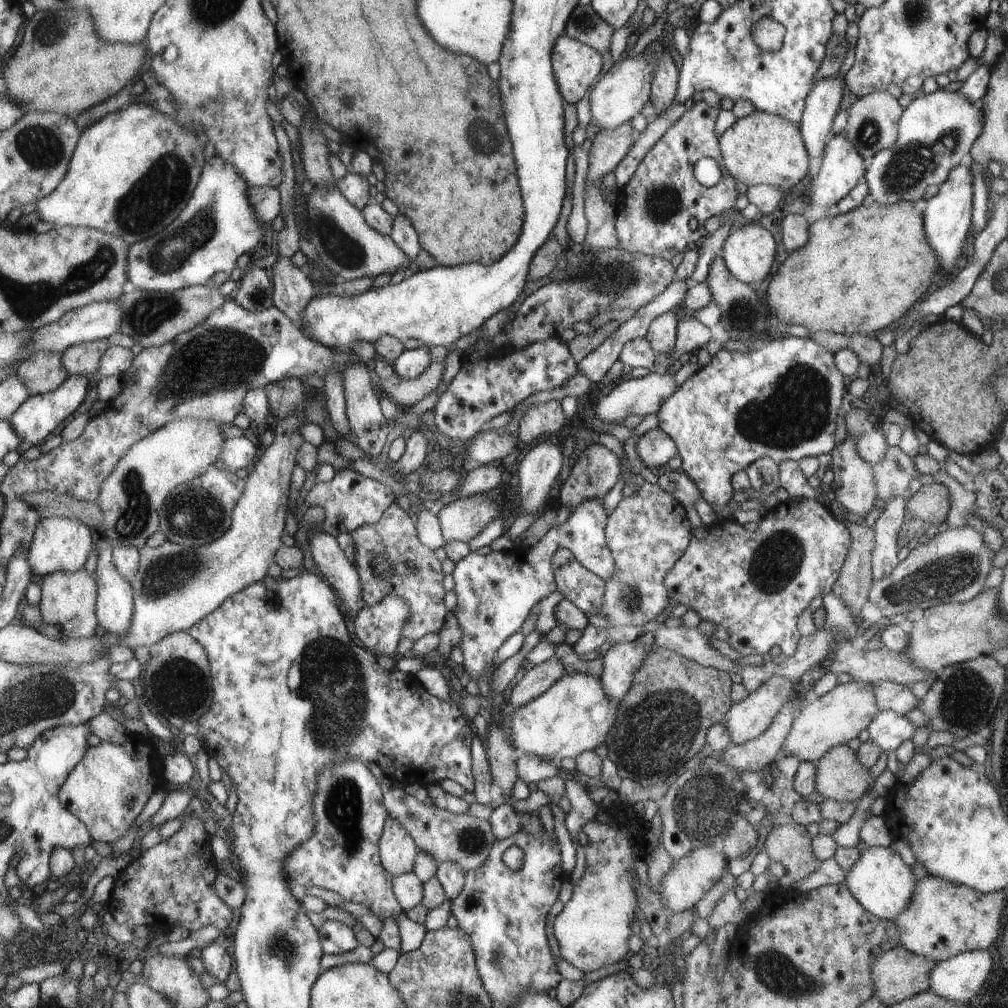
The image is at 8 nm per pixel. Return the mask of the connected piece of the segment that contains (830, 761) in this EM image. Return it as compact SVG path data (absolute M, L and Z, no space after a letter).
M848 745L832 747L816 766L815 787L824 799L858 801L873 786L871 772Z

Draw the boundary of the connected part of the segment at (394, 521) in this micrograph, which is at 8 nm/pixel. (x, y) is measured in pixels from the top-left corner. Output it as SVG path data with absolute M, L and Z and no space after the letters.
M395 500L382 513L378 522L359 526L350 534L355 542L354 565L362 585L363 604L371 607L386 595L401 596L411 609L400 635L416 642L425 634L439 634L448 614L444 605L446 590L442 585L445 574L434 551L420 542L415 522L408 512Z

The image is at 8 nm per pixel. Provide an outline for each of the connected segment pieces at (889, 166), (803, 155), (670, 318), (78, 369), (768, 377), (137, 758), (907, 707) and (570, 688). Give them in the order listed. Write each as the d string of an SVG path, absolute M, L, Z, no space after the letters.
M939 88L936 91L922 96L917 96L913 98L910 104L905 108L902 118L899 120L899 138L896 142L889 148L883 149L878 155L874 155L870 160L867 161L868 167L865 175L867 185L869 186L869 194L872 194L870 201L876 201L884 206L888 206L894 203L900 202L900 200L915 202L919 198L923 198L924 190L934 184L934 182L940 182L942 184L946 177L949 175L950 170L954 168L958 163L963 162L964 159L968 158L968 154L971 148L974 146L974 142L983 134L983 124L985 123L985 116L978 102L972 102L967 99L960 91L950 91L943 88Z
M764 111L736 119L720 136L728 172L748 187L770 185L784 191L797 186L808 172L808 155L799 124Z
M673 310L662 313L650 324L647 335L648 342L657 355L671 354L675 351L678 319Z
M108 339L86 341L67 348L64 352L65 367L72 375L86 375L90 377L98 372L105 352L113 344Z
M786 337L771 340L764 348L753 350L749 353L740 353L738 350L732 350L728 347L719 350L711 359L711 362L706 366L699 367L690 378L688 378L676 392L663 402L663 406L659 407L656 413L659 426L678 447L678 453L683 460L682 468L686 474L696 483L698 490L701 492L701 497L710 504L717 514L718 519L732 519L732 512L728 507L732 500L735 490L731 485L731 479L738 471L744 471L745 468L762 457L773 458L777 463L792 459L799 461L805 456L818 456L824 453L832 452L834 446L834 432L836 432L836 418L838 418L838 408L842 404L842 396L846 392L846 384L844 384L844 376L840 374L840 369L835 363L835 357L828 349L815 343L809 337Z
M130 732L125 744L109 743L103 741L98 746L91 746L85 754L84 760L76 767L70 775L66 784L60 791L60 798L68 810L76 813L91 828L94 840L100 842L118 842L124 838L124 832L133 826L138 814L142 814L152 792L160 786L162 778L162 758L156 752L151 738L140 733Z
M878 681L872 683L872 686L881 711L894 711L899 715L907 715L917 707L919 699L906 685Z
M583 672L566 673L538 698L515 709L510 716L512 731L508 738L519 754L530 753L556 764L564 757L575 759L605 742L618 716L619 702L604 692L601 677Z

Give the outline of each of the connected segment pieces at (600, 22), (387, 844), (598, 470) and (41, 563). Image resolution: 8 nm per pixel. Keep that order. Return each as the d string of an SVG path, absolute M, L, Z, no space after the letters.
M580 5L571 12L564 34L591 46L599 53L606 53L610 50L613 32L613 26L590 5Z
M388 818L380 839L380 856L383 864L393 877L414 871L419 848L415 840L400 826L399 822Z
M594 442L581 451L575 459L575 463L568 479L561 484L558 500L553 500L554 506L568 505L571 512L582 502L588 499L603 499L613 488L620 476L619 456L608 447Z
M46 517L41 520L33 545L29 550L36 580L40 582L48 575L58 571L78 572L82 570L86 562L90 560L94 546L97 546L98 535L98 530L76 519Z

